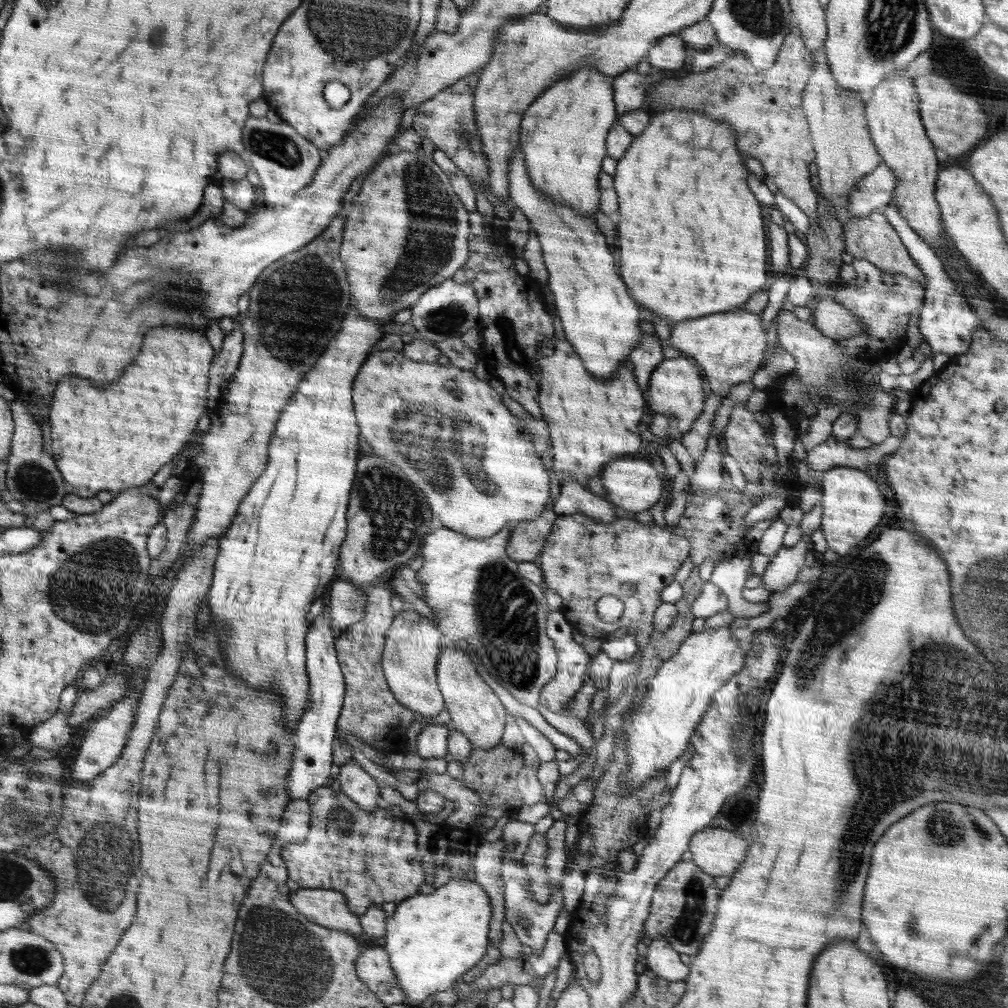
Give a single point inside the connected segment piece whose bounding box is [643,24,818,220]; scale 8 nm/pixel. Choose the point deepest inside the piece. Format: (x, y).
(763, 109)

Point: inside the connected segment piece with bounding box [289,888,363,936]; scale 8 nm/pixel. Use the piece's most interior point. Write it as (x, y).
(328, 908)

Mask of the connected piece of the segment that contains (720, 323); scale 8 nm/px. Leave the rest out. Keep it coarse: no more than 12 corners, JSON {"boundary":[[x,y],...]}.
{"boundary":[[758,313],[671,324],[670,346],[695,358],[720,406],[760,370]]}

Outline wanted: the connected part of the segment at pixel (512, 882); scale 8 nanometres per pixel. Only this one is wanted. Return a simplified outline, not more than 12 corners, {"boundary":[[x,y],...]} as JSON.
{"boundary":[[503,846],[505,920],[540,954],[563,910],[530,894],[524,865]]}

